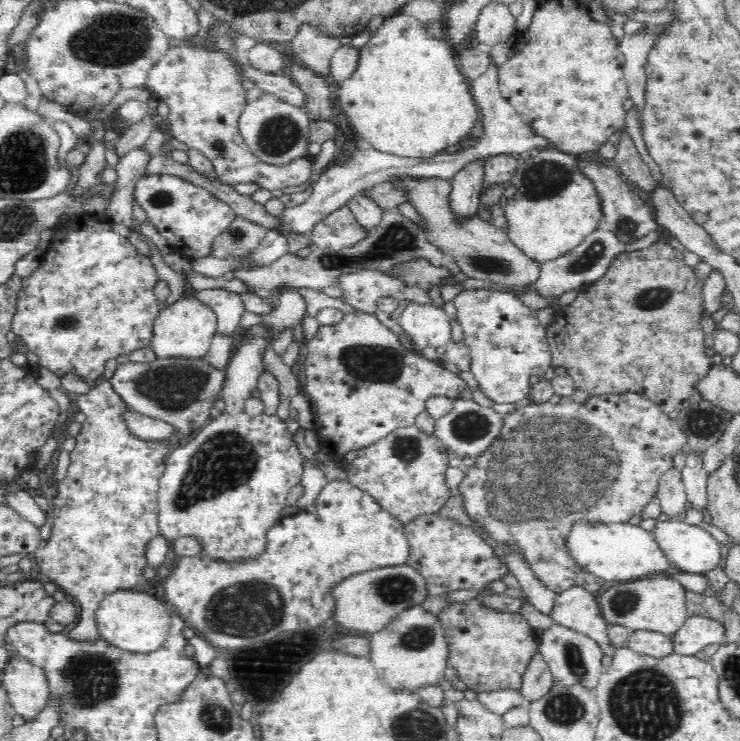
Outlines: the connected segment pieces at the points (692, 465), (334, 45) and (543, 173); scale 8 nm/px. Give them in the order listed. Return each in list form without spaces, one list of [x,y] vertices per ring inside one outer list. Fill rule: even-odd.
[[[696,453],[689,455],[686,463],[682,466],[681,480],[687,493],[687,501],[697,511],[708,508],[706,504],[706,500],[708,500],[708,478],[709,475],[702,471],[700,455]]]
[[[300,24],[290,40],[290,52],[299,63],[320,75],[327,74],[328,60],[339,50],[345,40],[321,31],[315,24]]]
[[[540,148],[535,155],[526,155],[524,162],[517,165],[516,172],[514,173],[514,176],[509,184],[514,185],[517,188],[517,191],[511,199],[504,200],[502,205],[509,224],[507,231],[508,236],[512,239],[512,242],[514,242],[516,246],[520,247],[520,249],[524,251],[524,254],[528,255],[530,258],[535,258],[538,262],[552,260],[552,258],[556,255],[570,250],[572,247],[578,246],[578,244],[580,244],[585,237],[598,229],[598,225],[604,217],[602,212],[602,198],[600,198],[600,193],[598,192],[598,189],[596,189],[596,183],[594,183],[594,179],[588,175],[588,171],[580,167],[579,158],[577,156],[556,151],[552,148]]]

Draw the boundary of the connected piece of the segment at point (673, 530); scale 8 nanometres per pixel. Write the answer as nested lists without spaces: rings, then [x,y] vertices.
[[[656,520],[650,530],[650,537],[675,570],[704,574],[706,570],[719,564],[721,555],[717,540],[698,526],[690,526],[686,522],[674,522],[674,520]]]

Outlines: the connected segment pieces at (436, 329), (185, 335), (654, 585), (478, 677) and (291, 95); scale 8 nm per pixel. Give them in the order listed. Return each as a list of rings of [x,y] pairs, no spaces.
[[[410,303],[400,312],[397,323],[418,347],[444,346],[451,338],[450,318],[440,307]]]
[[[182,296],[165,308],[161,308],[153,324],[153,338],[150,347],[159,359],[166,357],[200,357],[206,356],[209,344],[216,332],[216,315],[214,311],[195,296]]]
[[[658,571],[648,573],[639,579],[626,579],[625,581],[615,581],[614,584],[606,582],[600,590],[596,590],[595,598],[598,610],[607,625],[620,625],[633,630],[653,630],[660,634],[670,636],[687,617],[685,602],[685,588],[682,583],[672,575],[672,571]]]
[[[470,600],[464,604],[455,604],[446,607],[444,611],[438,615],[442,623],[444,623],[445,636],[450,648],[448,666],[452,666],[456,669],[457,675],[462,680],[463,684],[466,684],[466,689],[473,690],[477,694],[480,692],[489,692],[490,690],[498,690],[498,688],[518,688],[521,689],[522,684],[522,671],[524,670],[528,657],[532,654],[533,650],[539,649],[539,637],[533,632],[534,629],[527,622],[527,620],[521,614],[514,614],[514,612],[500,612],[500,610],[480,610],[478,608],[478,600]]]
[[[248,63],[244,67],[246,67],[244,76],[258,84],[264,92],[275,94],[291,105],[306,108],[305,92],[289,76],[276,75],[275,73],[266,74],[256,70]]]

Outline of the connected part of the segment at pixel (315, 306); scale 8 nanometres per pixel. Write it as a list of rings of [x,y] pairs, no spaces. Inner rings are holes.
[[[280,283],[273,292],[296,292],[301,294],[303,298],[306,298],[308,302],[308,308],[306,308],[307,315],[316,317],[317,314],[326,307],[332,307],[342,311],[345,315],[352,314],[356,310],[351,304],[343,302],[339,298],[330,297],[318,289],[313,289],[304,285],[290,285],[290,283]]]

